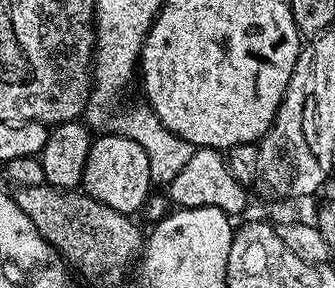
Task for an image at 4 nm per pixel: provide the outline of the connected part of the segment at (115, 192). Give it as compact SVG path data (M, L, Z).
M105 132L103 136L97 136L88 149L84 164L83 192L98 199L98 203L106 203L106 207L114 207L114 211L119 213L139 214L154 189L150 159L146 159L146 151L142 151L142 147L134 143L134 139L109 132Z

